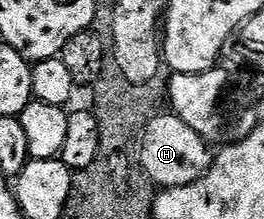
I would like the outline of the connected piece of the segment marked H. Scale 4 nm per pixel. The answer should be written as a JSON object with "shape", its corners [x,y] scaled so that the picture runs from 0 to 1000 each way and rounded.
{"shape":[[[644,507],[606,534],[576,530],[527,635],[527,740],[576,849],[652,863],[727,845],[754,826],[799,767],[803,667],[773,626],[746,616],[716,562],[701,562]]]}

